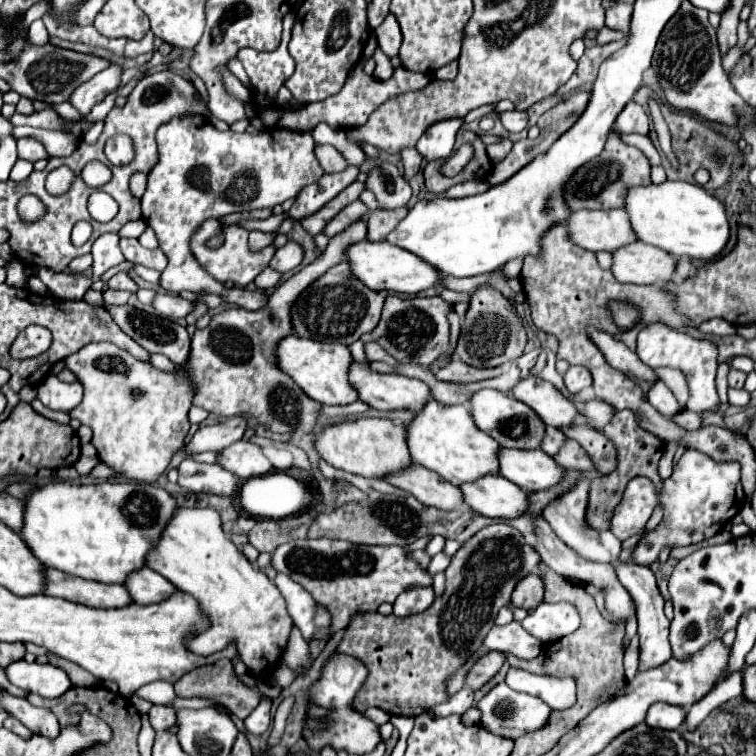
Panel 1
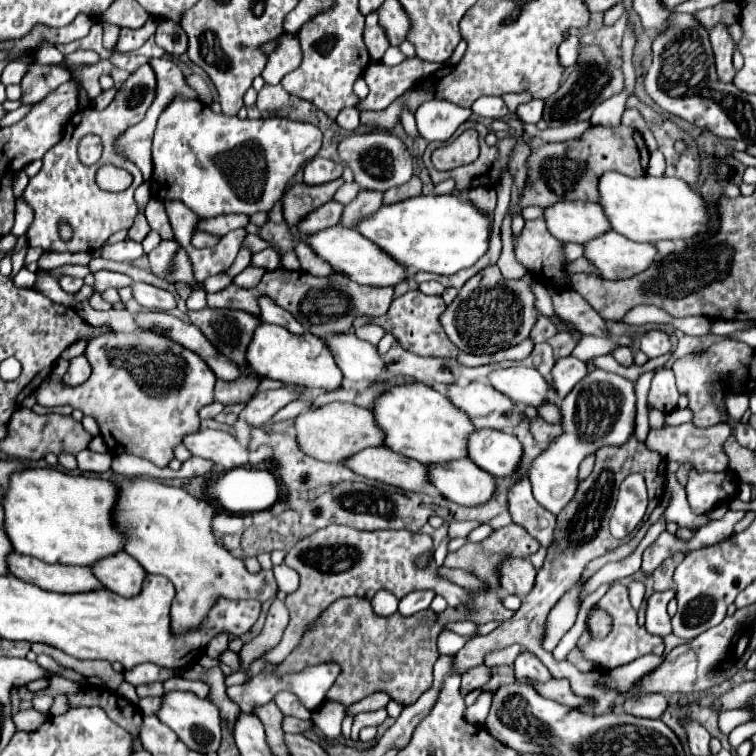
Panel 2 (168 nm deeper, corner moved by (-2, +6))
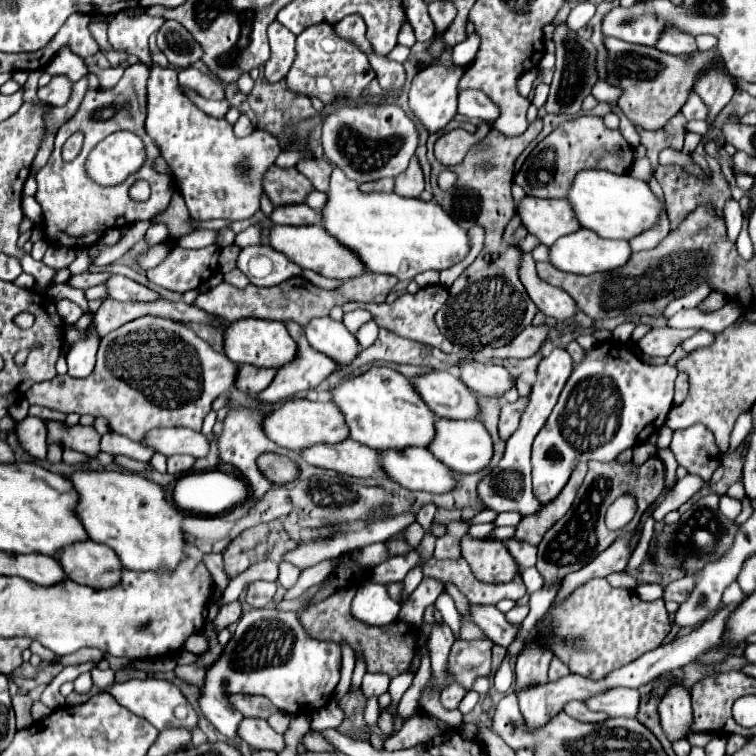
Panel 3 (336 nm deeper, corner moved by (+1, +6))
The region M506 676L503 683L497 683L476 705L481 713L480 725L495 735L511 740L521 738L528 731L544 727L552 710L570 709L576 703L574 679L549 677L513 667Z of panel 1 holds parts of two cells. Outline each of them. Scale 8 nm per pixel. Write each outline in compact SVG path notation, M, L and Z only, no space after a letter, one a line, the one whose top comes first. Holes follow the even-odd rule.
M510 667L506 676L504 682L508 687L542 699L551 710L570 709L576 703L574 679L549 677L513 667Z
M505 682L497 683L476 706L481 713L480 725L485 727L486 731L511 740L521 738L528 734L528 731L534 731L538 727L544 727L549 715L552 714L552 710L542 699L514 691Z

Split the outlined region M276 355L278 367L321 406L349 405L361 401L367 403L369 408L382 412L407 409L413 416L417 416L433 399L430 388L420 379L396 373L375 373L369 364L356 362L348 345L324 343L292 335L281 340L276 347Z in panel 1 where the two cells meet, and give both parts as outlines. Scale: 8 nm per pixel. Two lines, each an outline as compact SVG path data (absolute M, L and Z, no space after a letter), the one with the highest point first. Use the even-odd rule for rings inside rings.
M292 335L281 340L276 347L276 355L278 367L321 406L349 405L358 401L358 393L349 382L349 370L356 360L348 345L324 343Z
M354 362L349 370L349 382L358 393L358 401L365 402L369 408L385 411L395 411L407 409L413 413L413 416L419 415L422 409L431 399L433 394L430 394L430 388L426 383L417 378L409 378L406 375L400 374L382 374L372 371L369 364L364 362Z

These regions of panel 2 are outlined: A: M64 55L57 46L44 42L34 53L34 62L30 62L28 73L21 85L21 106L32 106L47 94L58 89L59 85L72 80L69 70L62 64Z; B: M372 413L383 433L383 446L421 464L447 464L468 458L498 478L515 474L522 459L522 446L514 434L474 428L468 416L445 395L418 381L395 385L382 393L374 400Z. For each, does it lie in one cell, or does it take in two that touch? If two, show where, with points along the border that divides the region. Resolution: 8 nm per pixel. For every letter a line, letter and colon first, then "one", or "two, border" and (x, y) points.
A: two, border (34, 62), (45, 65), (61, 64)
B: two, border (476, 429), (466, 438), (467, 457)

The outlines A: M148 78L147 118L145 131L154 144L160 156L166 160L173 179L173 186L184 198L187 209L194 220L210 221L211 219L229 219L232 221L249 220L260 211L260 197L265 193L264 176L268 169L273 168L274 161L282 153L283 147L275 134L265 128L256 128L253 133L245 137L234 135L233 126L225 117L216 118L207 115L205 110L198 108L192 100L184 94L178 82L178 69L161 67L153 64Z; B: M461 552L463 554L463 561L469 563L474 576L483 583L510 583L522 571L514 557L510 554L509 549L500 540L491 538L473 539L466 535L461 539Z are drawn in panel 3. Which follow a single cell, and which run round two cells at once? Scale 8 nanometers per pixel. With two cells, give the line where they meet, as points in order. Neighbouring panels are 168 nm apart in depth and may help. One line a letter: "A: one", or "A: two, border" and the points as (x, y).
A: one
B: one

